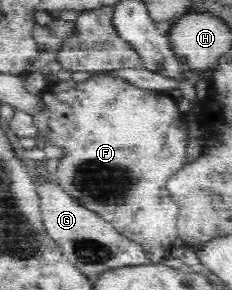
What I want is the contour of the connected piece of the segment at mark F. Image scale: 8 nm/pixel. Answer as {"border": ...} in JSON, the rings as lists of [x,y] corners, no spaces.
{"border":[[[119,69],[93,72],[85,81],[74,81],[69,79],[67,81],[52,82],[41,91],[40,96],[49,109],[47,129],[48,142],[64,148],[65,151],[63,158],[59,160],[55,178],[65,191],[69,191],[70,194],[74,195],[85,207],[102,215],[111,223],[115,230],[119,231],[123,236],[128,237],[128,239],[131,239],[131,242],[137,243],[142,248],[149,263],[164,264],[167,257],[171,256],[172,244],[178,236],[177,221],[180,209],[175,196],[166,188],[165,183],[167,183],[167,179],[169,179],[175,171],[179,171],[179,169],[183,167],[183,161],[185,161],[185,143],[187,143],[188,139],[187,124],[184,116],[181,115],[177,109],[177,100],[166,93],[166,91],[159,89],[143,89],[142,87],[127,81],[124,77],[121,77],[118,71]]]}

